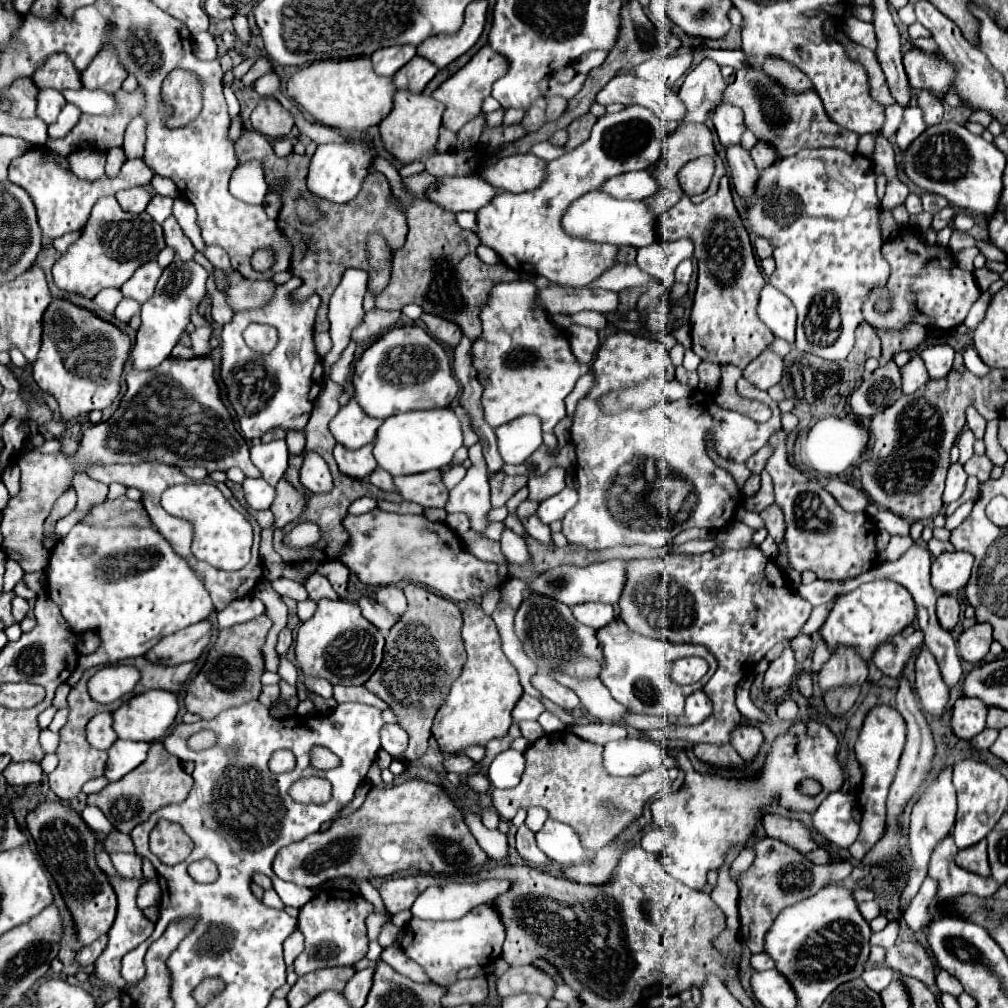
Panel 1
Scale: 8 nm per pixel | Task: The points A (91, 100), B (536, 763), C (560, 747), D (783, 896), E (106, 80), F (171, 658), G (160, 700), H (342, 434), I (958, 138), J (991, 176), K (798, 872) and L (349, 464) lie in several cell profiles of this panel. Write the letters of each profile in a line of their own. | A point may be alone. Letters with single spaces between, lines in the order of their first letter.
A
B C
D K
E
F
G
H
I J
L

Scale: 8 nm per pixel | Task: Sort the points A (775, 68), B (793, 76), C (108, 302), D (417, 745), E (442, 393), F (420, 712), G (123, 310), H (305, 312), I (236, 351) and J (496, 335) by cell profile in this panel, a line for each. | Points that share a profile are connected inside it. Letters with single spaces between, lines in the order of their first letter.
A B
C
D F
E
G
H I
J

